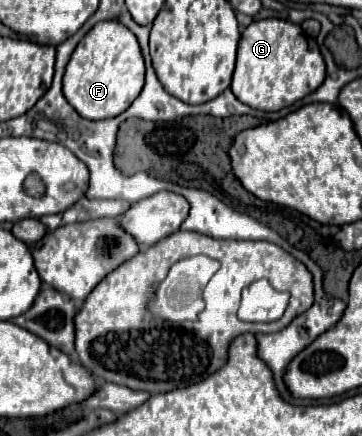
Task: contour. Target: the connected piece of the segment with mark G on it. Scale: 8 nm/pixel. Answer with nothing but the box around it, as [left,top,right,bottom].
[231,19,325,111]

